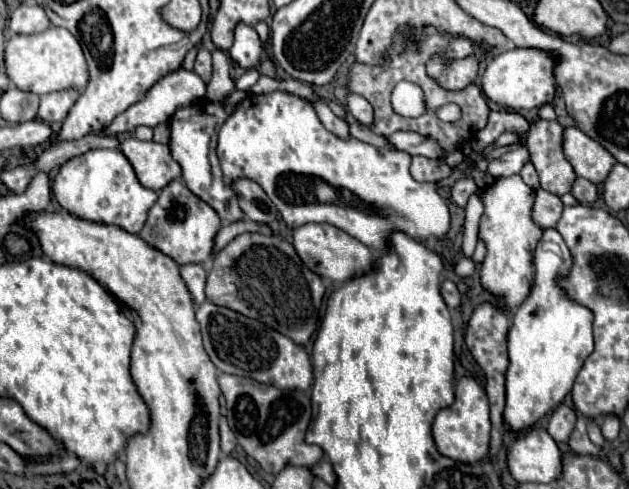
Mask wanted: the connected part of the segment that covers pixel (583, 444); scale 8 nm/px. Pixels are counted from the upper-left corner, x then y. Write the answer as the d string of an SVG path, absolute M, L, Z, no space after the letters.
M580 415L578 421L576 421L576 427L570 435L570 441L568 441L570 449L574 453L580 453L580 455L598 455L600 453L600 447L596 447L590 439L588 439L588 433L586 433L586 419Z

